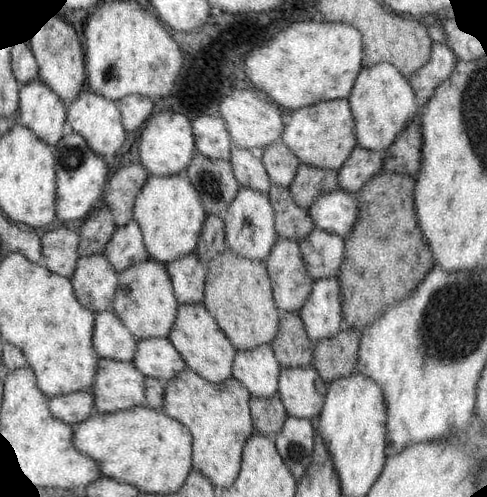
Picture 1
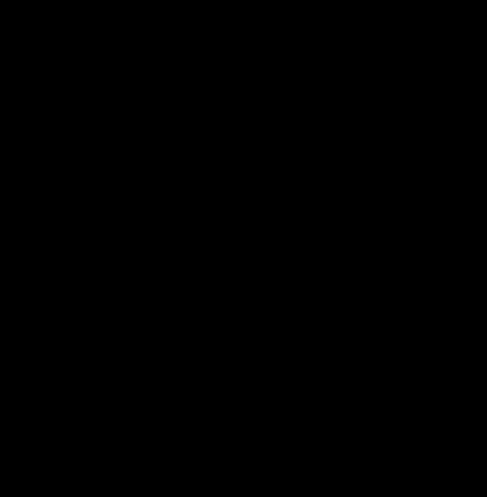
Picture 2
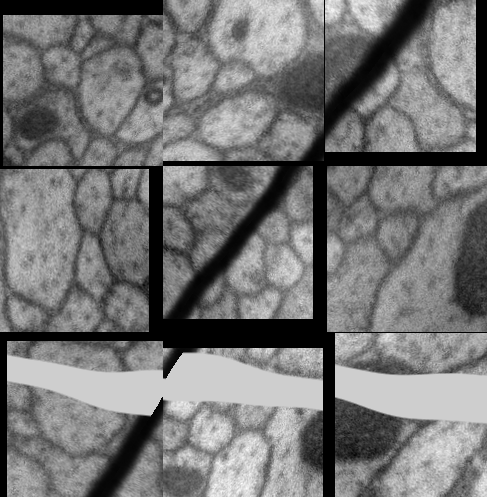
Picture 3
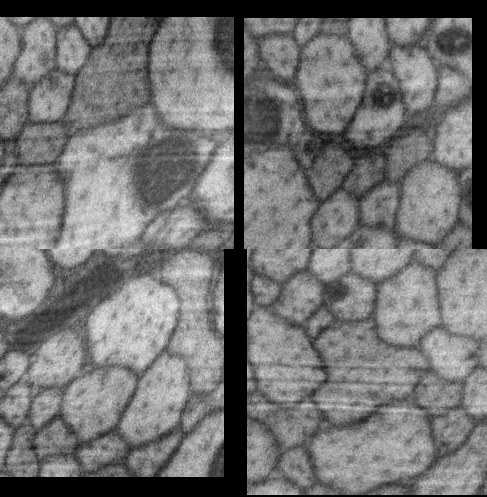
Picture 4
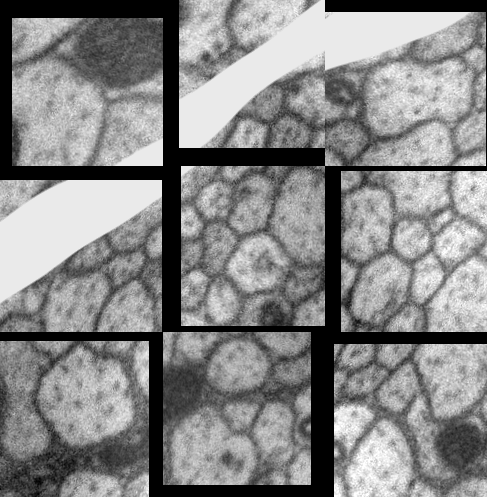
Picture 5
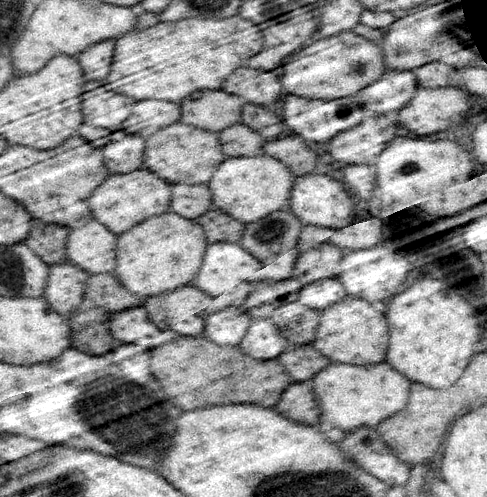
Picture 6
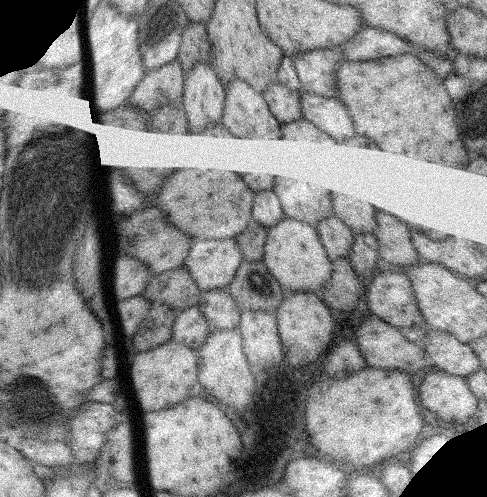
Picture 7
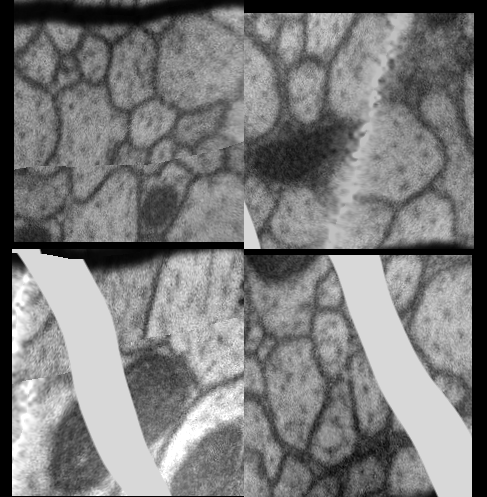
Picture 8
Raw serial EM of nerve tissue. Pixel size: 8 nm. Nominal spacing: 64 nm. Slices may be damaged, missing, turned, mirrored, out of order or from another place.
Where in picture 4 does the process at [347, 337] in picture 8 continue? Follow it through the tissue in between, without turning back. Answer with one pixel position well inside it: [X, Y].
[366, 29]

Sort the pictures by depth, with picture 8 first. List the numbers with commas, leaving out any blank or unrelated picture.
8, 7, 6, 3, 5, 1, 4

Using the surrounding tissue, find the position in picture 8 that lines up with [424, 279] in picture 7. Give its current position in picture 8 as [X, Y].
[297, 430]

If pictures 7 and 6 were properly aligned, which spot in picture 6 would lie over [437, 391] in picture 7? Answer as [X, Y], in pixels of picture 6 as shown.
[422, 120]

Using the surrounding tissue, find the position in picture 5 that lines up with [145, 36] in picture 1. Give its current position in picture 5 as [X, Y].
[186, 470]

